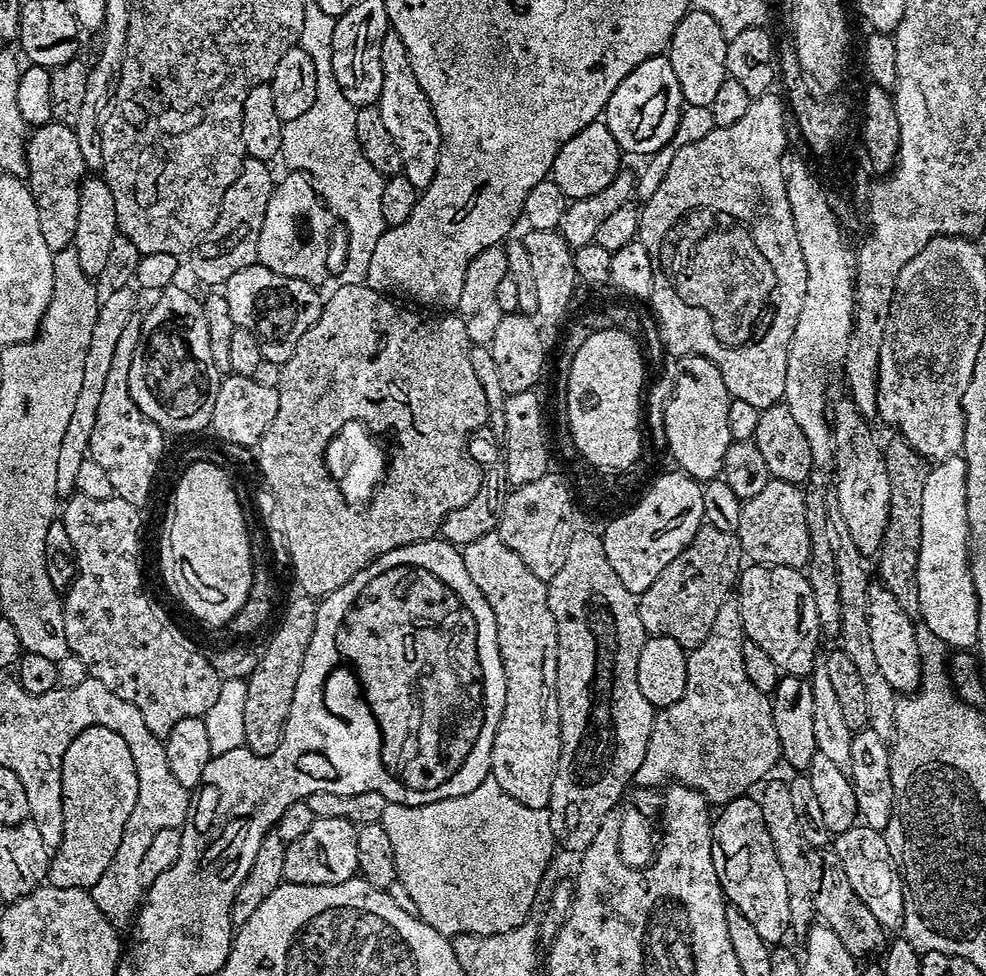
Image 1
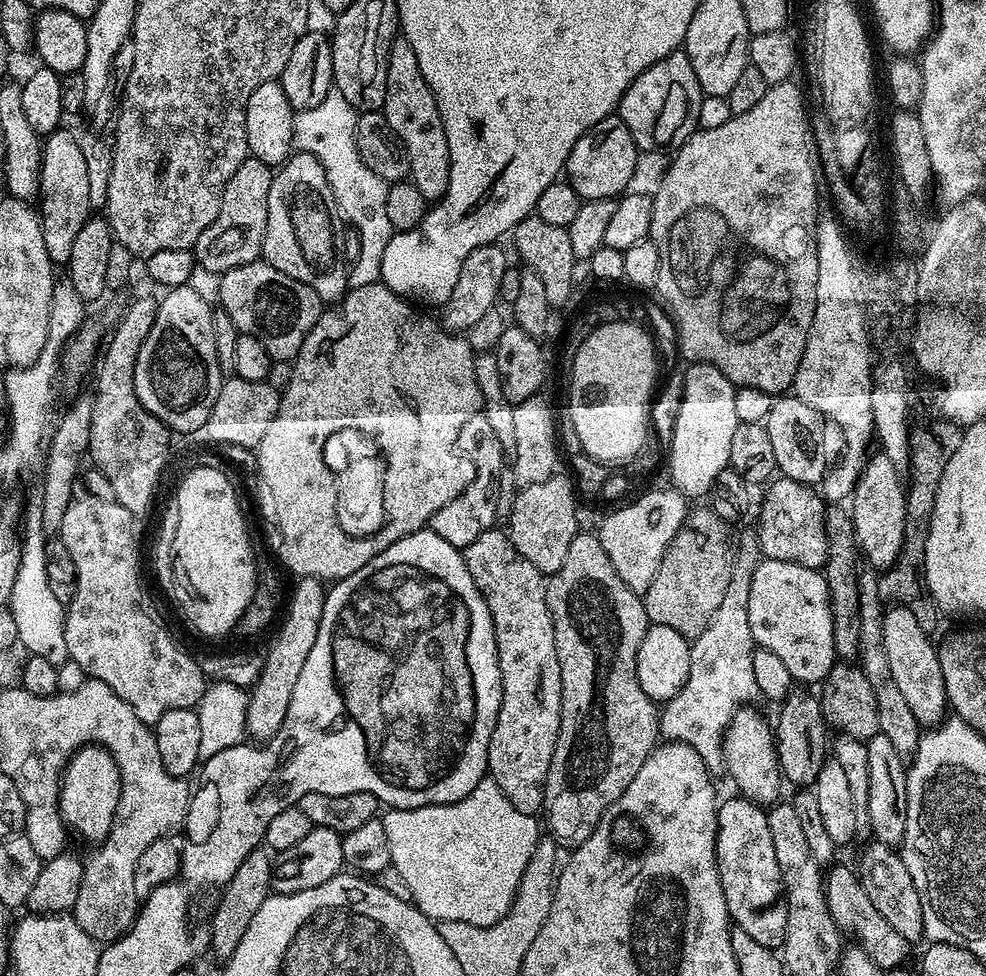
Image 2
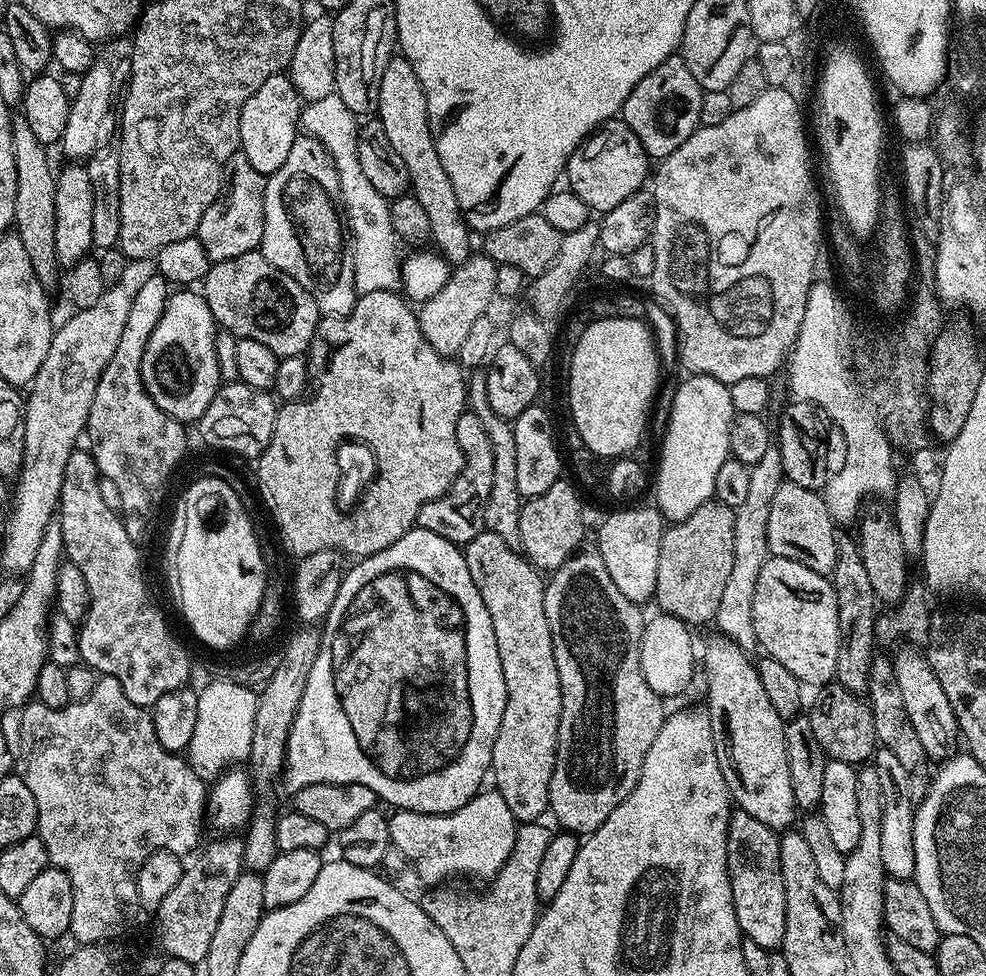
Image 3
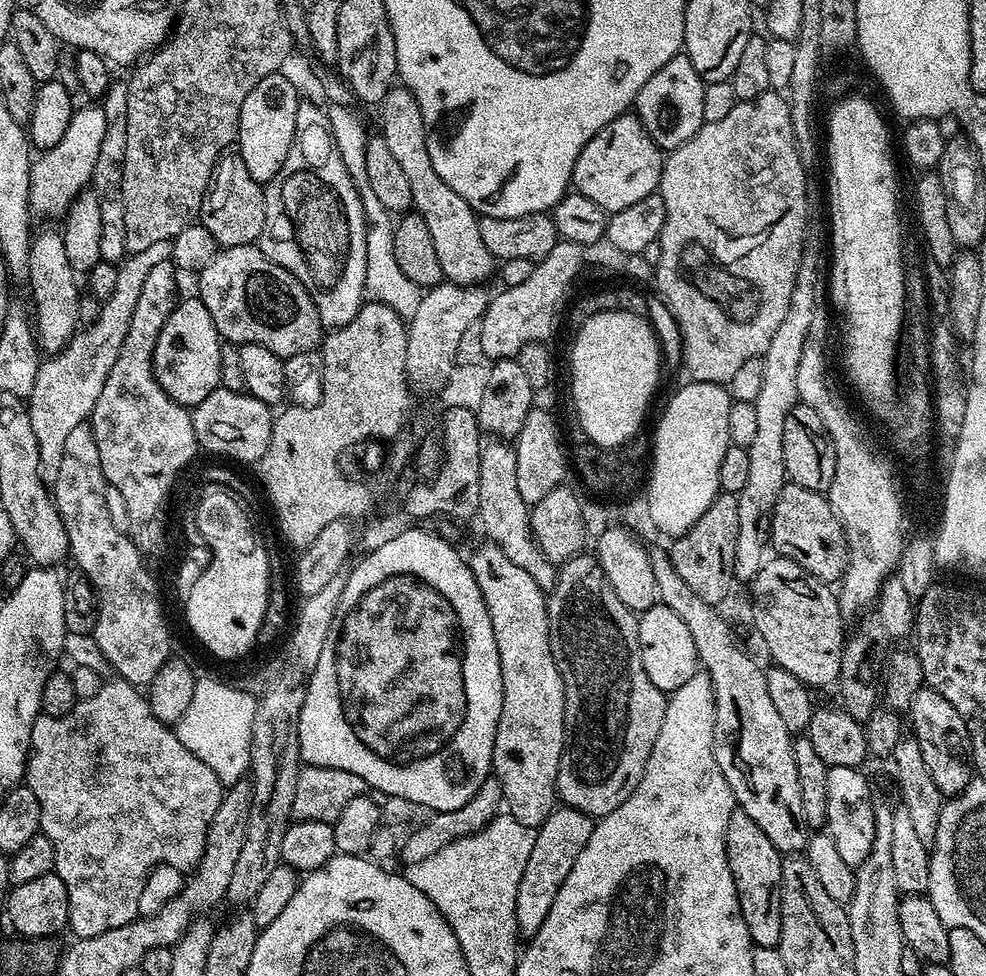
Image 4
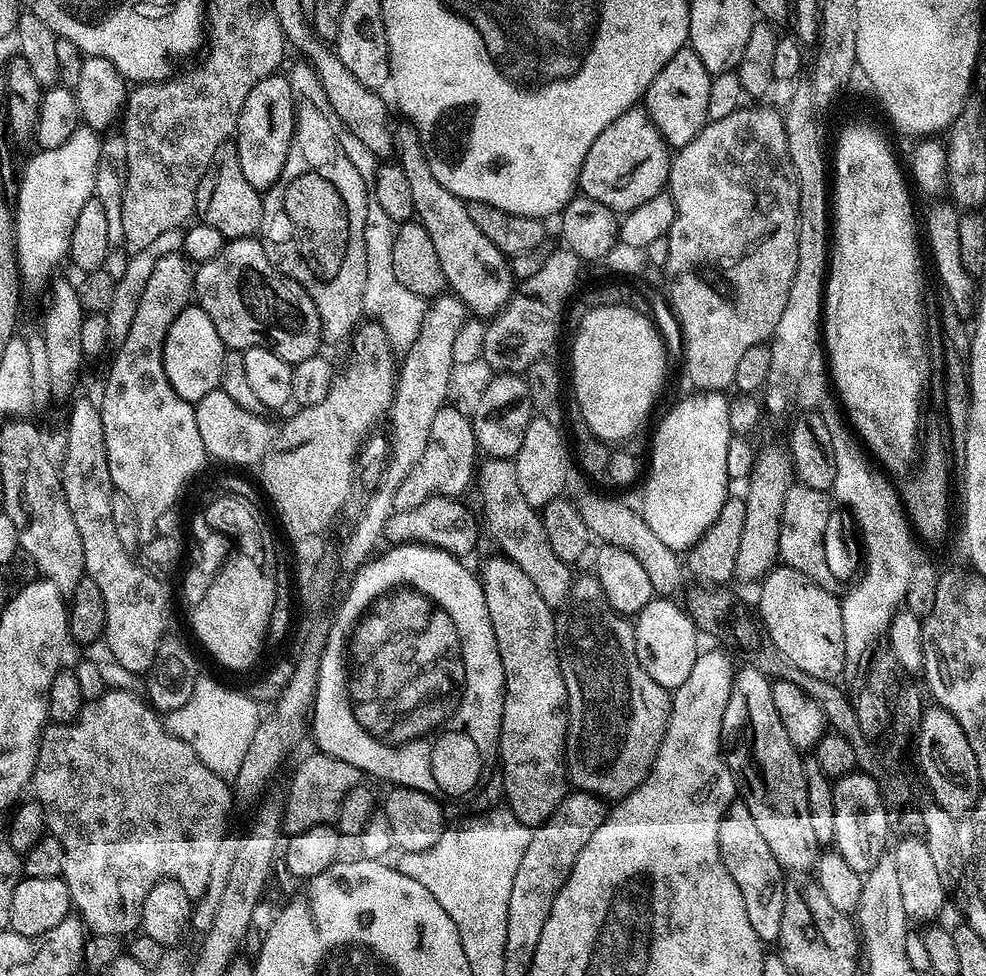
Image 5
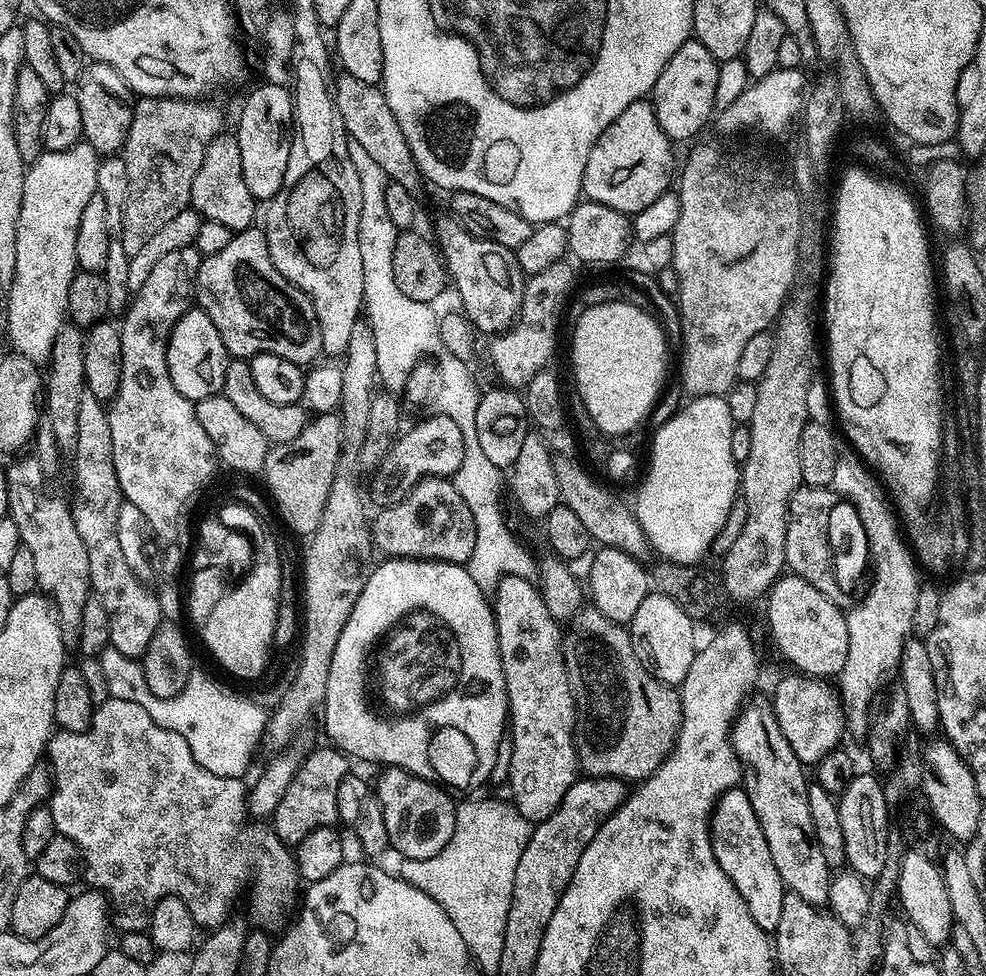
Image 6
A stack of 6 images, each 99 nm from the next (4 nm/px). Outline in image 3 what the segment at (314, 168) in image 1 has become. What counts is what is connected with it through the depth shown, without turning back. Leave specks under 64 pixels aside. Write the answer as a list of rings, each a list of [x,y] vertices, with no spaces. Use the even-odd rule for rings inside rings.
[[[338,95],[307,101],[300,113],[300,128],[307,135],[313,136],[330,154],[336,163],[340,189],[342,190],[342,207],[350,233],[350,247],[354,262],[354,286],[357,293],[363,294],[374,290],[393,291],[400,282],[401,253],[396,253],[398,237],[394,222],[390,222],[390,202],[373,184],[366,179],[366,173],[358,162],[358,142],[356,129],[358,118],[342,102]]]

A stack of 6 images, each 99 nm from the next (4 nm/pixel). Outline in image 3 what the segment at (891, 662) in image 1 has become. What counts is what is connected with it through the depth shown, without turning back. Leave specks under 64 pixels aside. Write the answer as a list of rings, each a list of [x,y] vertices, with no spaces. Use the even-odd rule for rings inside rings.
[[[912,646],[900,647],[904,648],[898,649],[891,661],[896,681],[902,690],[902,702],[906,702],[906,714],[910,714],[910,722],[914,722],[922,750],[926,750],[933,761],[943,762],[957,751],[956,740],[958,744],[961,739],[954,706],[950,706],[950,698],[946,698],[946,690],[942,690],[942,682],[938,682],[938,674],[934,674],[927,655]]]

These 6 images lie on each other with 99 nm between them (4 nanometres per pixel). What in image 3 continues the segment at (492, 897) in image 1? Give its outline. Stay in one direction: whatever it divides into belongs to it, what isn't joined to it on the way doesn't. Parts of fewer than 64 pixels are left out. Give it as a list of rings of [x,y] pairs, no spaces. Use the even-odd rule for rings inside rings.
[[[481,790],[467,800],[458,810],[446,814],[426,814],[425,812],[406,812],[396,810],[388,816],[392,846],[405,855],[407,863],[420,875],[424,886],[440,886],[447,876],[485,876],[491,878],[502,870],[502,866],[510,858],[516,841],[518,821],[510,814],[510,806],[502,802],[499,792]]]

